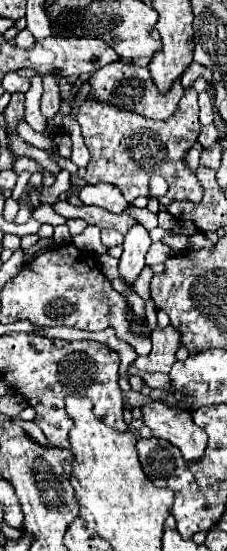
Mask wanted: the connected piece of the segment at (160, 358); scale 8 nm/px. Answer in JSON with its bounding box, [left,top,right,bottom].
[134,325,180,373]

